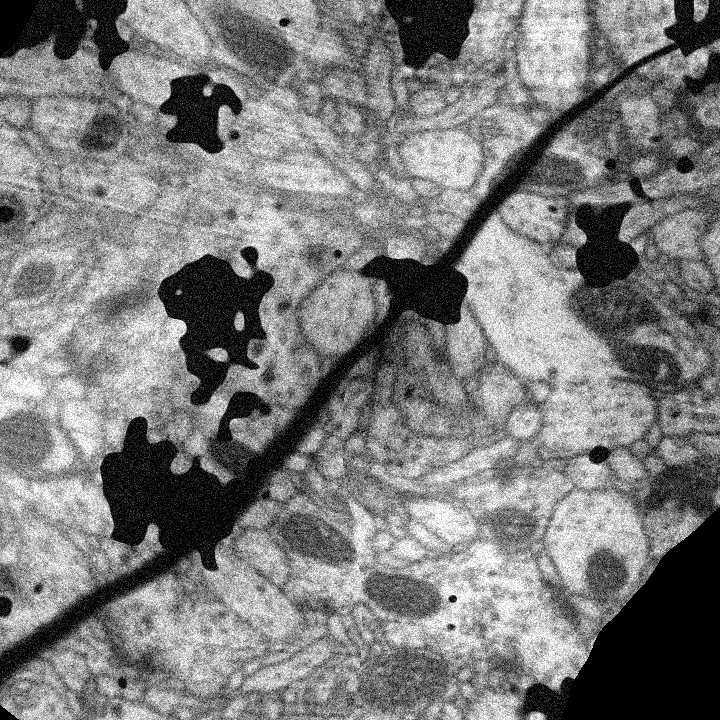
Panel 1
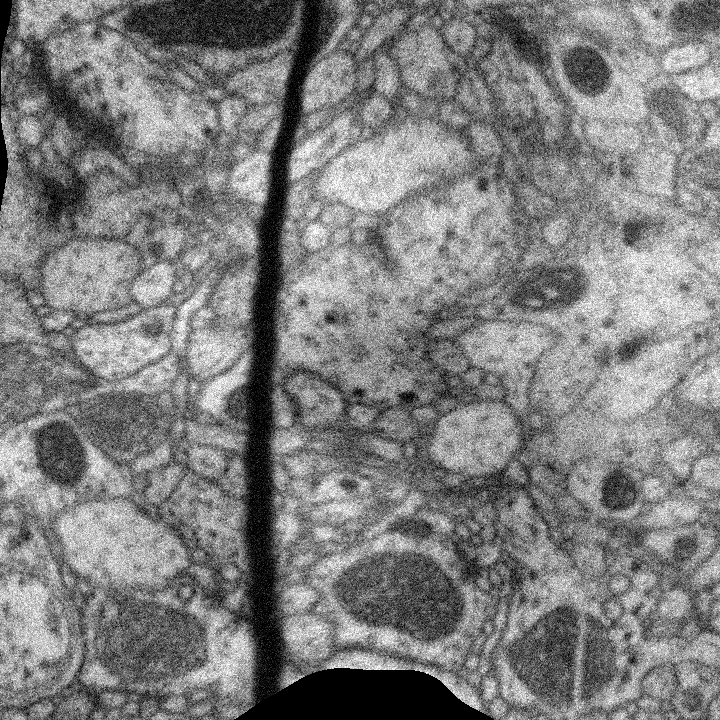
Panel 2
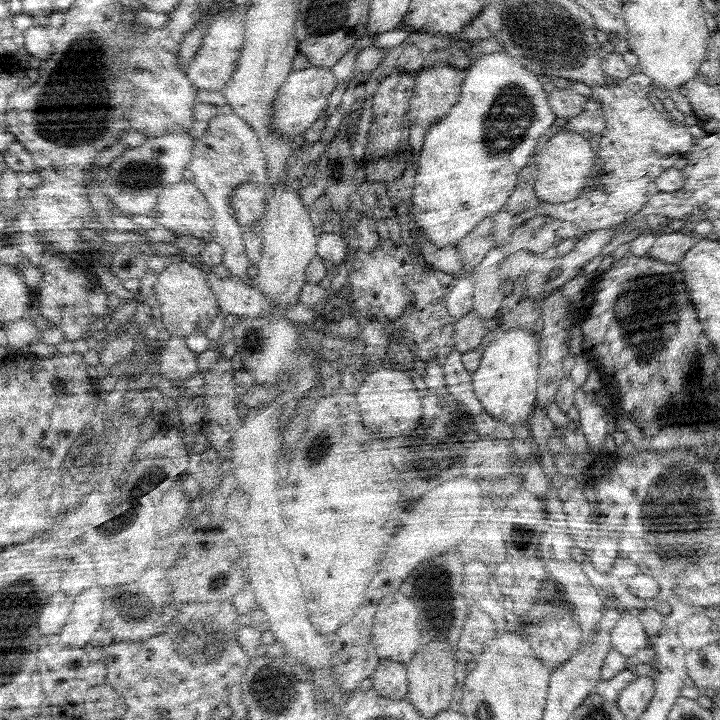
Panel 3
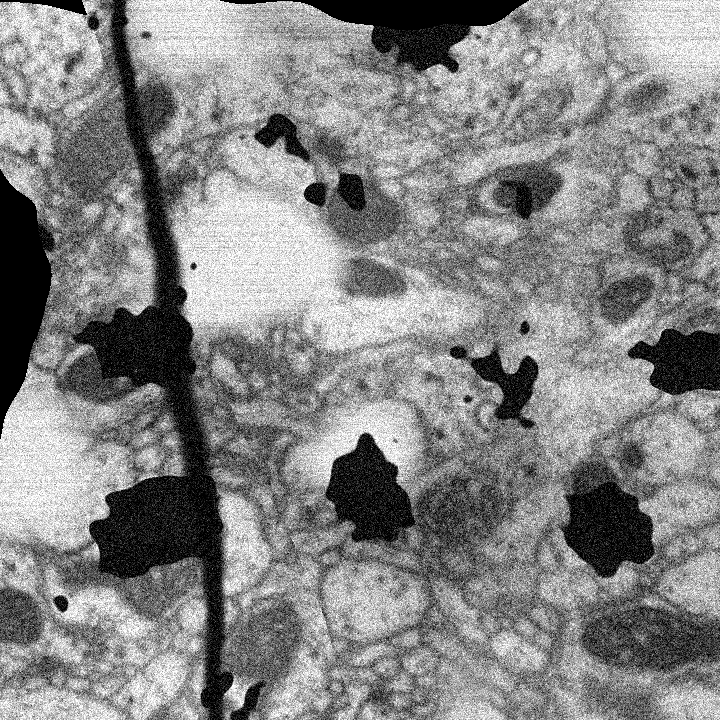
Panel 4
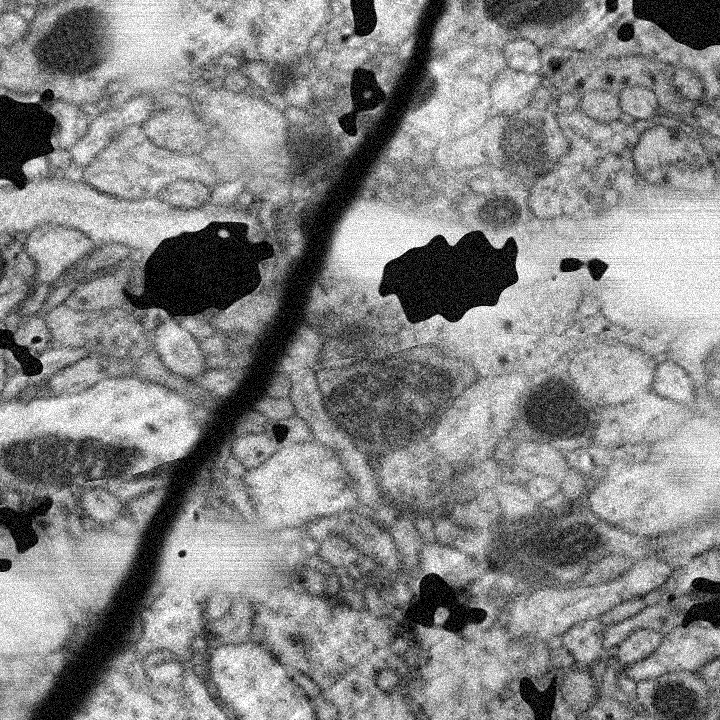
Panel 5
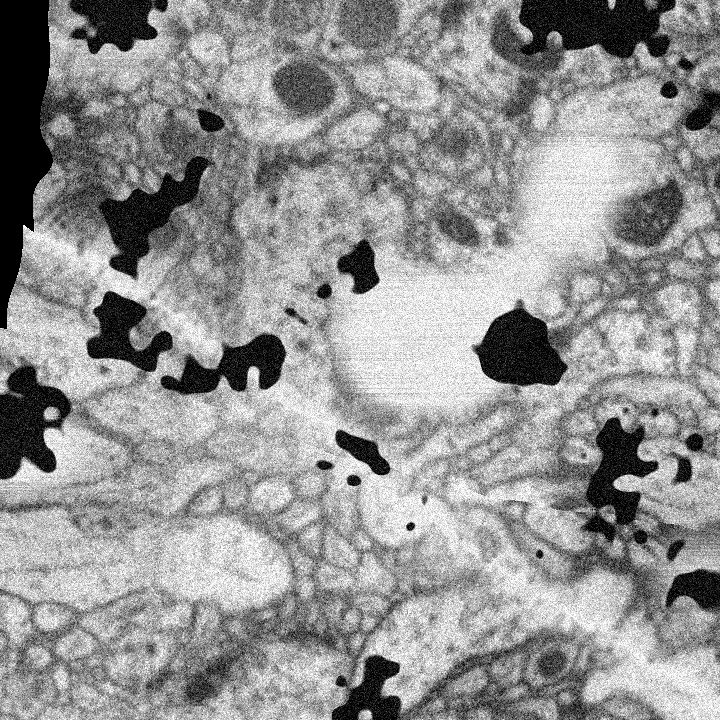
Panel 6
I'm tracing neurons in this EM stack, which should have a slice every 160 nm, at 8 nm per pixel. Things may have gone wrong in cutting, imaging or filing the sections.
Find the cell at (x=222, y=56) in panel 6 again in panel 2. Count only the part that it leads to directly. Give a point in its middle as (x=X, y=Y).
(x=691, y=55)

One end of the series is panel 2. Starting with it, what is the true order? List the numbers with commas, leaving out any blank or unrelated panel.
2, 3, 5, 4, 1, 6

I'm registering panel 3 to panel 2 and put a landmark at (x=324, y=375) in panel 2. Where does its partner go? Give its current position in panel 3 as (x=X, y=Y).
(x=454, y=273)

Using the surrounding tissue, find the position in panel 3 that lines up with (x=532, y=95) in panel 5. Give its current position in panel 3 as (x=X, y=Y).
(x=92, y=621)

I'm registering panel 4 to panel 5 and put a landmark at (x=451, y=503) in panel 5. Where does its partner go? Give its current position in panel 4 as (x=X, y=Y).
(x=541, y=608)

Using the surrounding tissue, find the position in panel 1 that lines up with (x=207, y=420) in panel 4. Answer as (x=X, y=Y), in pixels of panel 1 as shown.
(x=407, y=390)

